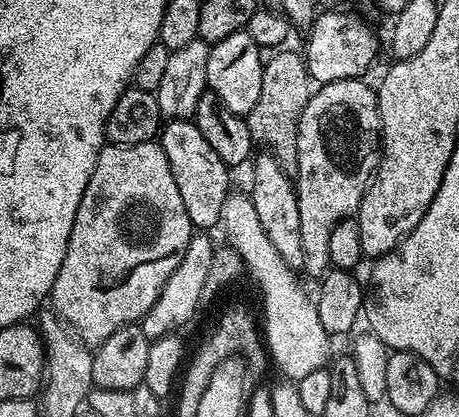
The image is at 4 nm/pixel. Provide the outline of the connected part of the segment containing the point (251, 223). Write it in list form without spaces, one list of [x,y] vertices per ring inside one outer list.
[[[245,191],[229,193],[222,207],[220,228],[226,231],[234,252],[241,257],[245,271],[248,274],[250,271],[251,278],[262,291],[262,316],[266,319],[264,343],[273,367],[278,367],[290,382],[297,382],[314,370],[326,368],[332,340],[324,326],[320,326],[317,303],[311,293],[309,296],[298,285],[295,271],[288,267],[280,254],[276,254],[276,246],[268,242],[268,234],[264,234],[264,226],[260,226],[260,218],[256,218],[256,206],[252,206]]]

